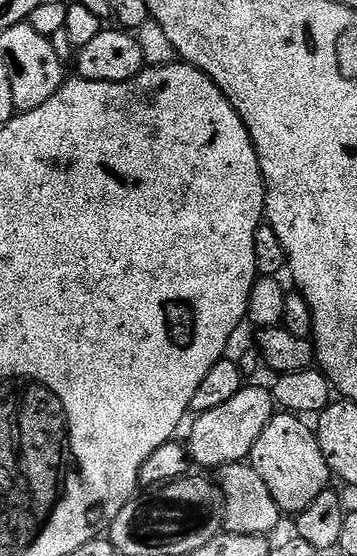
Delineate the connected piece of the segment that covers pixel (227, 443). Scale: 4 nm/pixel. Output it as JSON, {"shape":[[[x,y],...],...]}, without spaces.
{"shape":[[[246,385],[227,404],[219,404],[219,408],[211,408],[211,412],[203,412],[192,420],[193,431],[189,434],[187,449],[189,457],[201,466],[233,466],[237,462],[245,462],[255,448],[255,440],[267,428],[275,413],[272,393],[261,386]]]}

